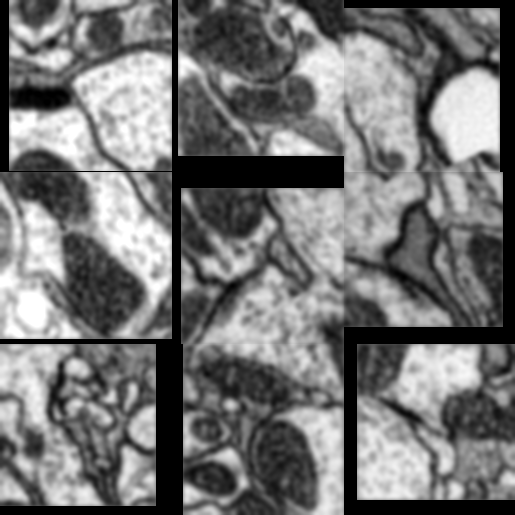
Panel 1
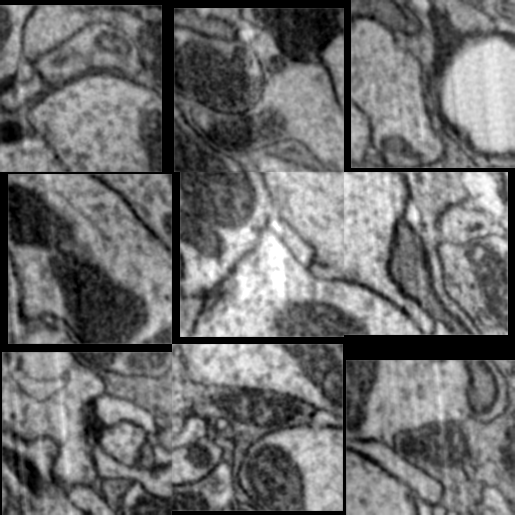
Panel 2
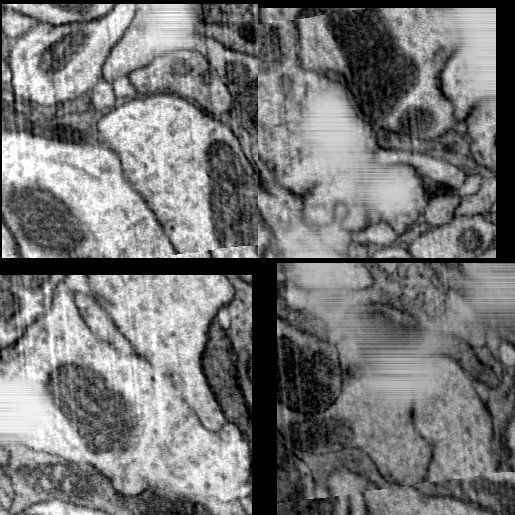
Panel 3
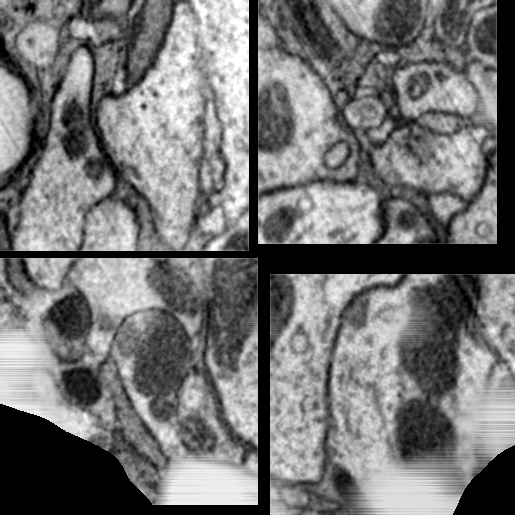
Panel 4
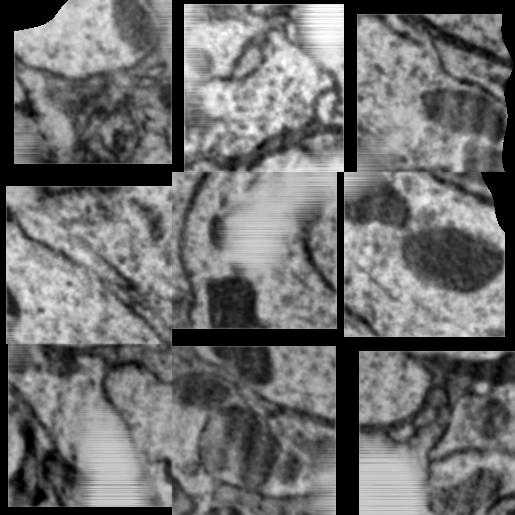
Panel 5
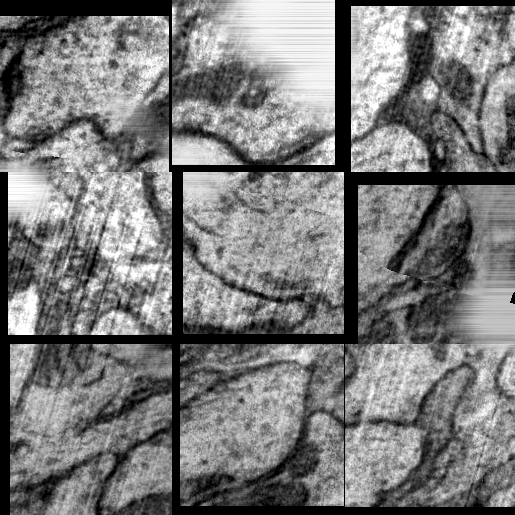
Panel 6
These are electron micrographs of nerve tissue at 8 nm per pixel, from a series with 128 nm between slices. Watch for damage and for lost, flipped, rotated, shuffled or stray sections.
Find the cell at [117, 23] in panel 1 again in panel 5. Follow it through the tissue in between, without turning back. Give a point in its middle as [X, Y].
[324, 444]

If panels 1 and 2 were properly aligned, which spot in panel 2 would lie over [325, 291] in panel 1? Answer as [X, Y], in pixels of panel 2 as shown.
[296, 285]

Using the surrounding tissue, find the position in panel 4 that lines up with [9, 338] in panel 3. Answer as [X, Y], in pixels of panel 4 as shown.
[294, 201]

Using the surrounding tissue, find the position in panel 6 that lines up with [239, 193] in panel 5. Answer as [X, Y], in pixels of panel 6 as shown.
[221, 219]

